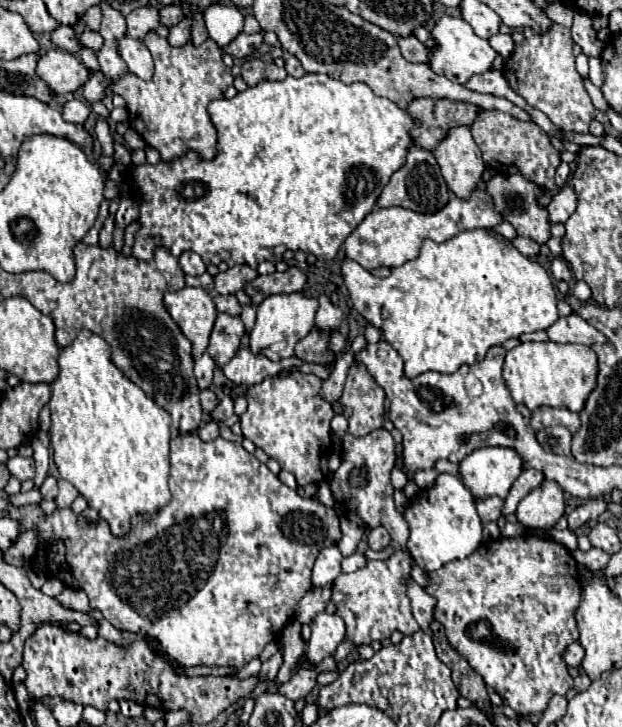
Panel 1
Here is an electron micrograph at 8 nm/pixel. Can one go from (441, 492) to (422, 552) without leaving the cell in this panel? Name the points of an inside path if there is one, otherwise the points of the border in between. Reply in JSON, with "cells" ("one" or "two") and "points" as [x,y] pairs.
{"cells":"one","points":[[441,523]]}

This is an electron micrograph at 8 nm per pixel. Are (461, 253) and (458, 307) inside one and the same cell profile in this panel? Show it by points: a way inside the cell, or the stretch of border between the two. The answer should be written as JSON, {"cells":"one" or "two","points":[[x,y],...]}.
{"cells":"one","points":[[456,279]]}

